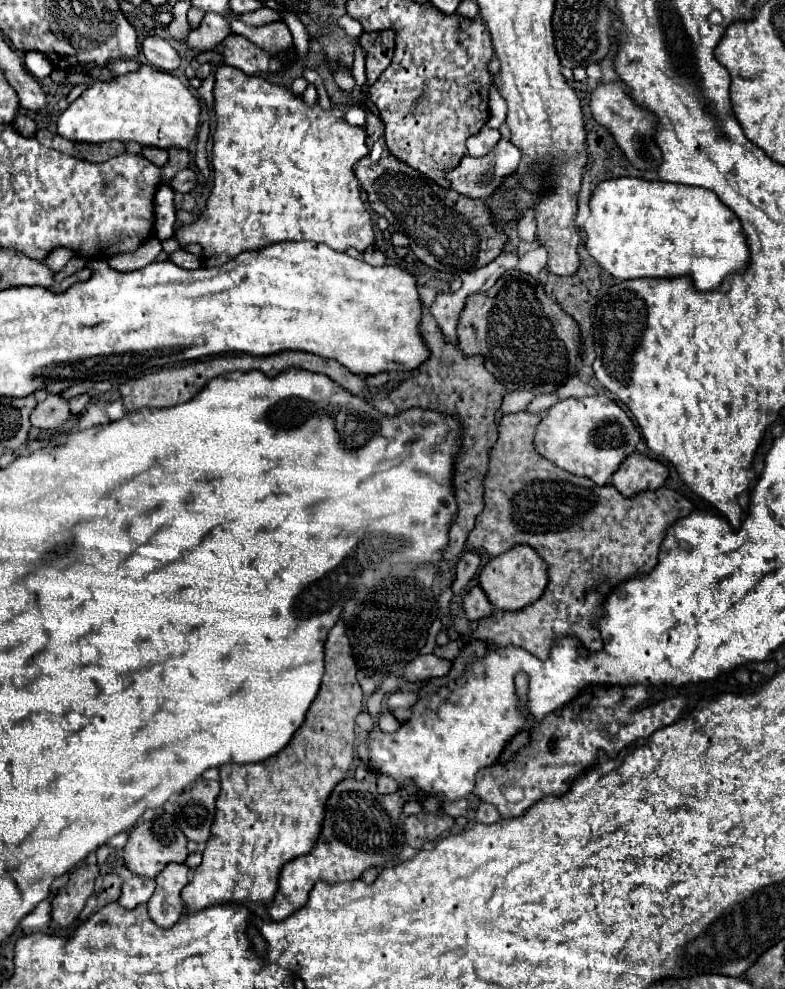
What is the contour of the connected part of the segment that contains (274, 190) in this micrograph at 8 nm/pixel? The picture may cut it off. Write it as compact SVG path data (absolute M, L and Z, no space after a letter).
M218 64L214 78L214 112L218 118L212 152L214 188L200 220L194 226L176 230L178 244L200 244L204 248L204 266L222 266L244 250L260 250L284 240L322 242L336 252L350 246L362 252L372 246L372 214L360 200L360 182L352 170L358 160L368 156L366 130L350 126L338 104L330 110L322 110L320 104L308 106L302 96L296 96L286 86L248 76L238 68Z

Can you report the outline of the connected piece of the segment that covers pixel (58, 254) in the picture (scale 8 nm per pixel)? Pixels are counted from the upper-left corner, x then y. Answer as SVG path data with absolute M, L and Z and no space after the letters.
M56 248L56 250L52 250L52 252L46 256L44 264L46 264L48 268L52 268L54 274L58 274L58 272L68 264L68 260L70 260L72 256L74 256L72 250L68 250L68 248Z

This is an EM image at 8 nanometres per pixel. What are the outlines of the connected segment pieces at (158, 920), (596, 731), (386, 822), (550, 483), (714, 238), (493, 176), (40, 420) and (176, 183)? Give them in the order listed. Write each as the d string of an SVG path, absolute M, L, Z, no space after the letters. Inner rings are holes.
M168 864L156 876L156 892L148 900L152 922L164 930L172 928L184 914L180 890L190 882L190 870L184 864Z
M590 686L558 714L548 714L540 722L530 718L532 726L508 742L496 764L478 770L474 794L494 804L502 818L520 816L540 798L568 792L576 776L596 760L598 750L614 758L630 742L676 722L686 706L686 700L676 696L638 710L642 700L646 700L644 686Z
M368 774L364 780L346 778L342 780L326 802L326 818L322 834L314 850L306 856L300 856L288 862L280 872L280 886L268 916L272 920L286 920L298 912L306 900L308 892L316 882L354 882L370 868L384 868L386 862L392 862L400 856L404 846L402 830L402 804L404 800L398 794L380 794L376 790L376 776ZM402 830L402 840L400 840Z
M526 410L516 414L504 414L498 422L498 442L496 456L494 446L490 452L490 468L484 476L484 510L476 518L476 526L466 540L468 550L484 548L490 556L500 556L514 548L516 544L532 546L548 564L548 588L538 602L528 604L518 612L502 612L494 610L494 614L486 620L478 622L476 636L480 640L492 642L494 646L518 646L528 650L540 660L550 656L550 648L558 638L576 636L588 650L600 652L604 646L598 630L598 620L604 612L604 602L608 594L612 594L620 584L628 582L636 576L646 576L658 564L660 544L670 526L674 526L680 518L686 518L694 506L690 500L682 498L678 492L662 486L658 490L648 490L636 494L632 498L624 498L612 484L604 486L604 494L590 494L592 480L574 476L550 460L542 458L534 450L534 432L540 424L542 414L530 414Z
M618 178L600 182L590 198L590 218L584 222L588 254L614 278L680 278L688 276L698 292L712 292L732 274L744 274L750 252L742 224L712 190L674 182Z
M500 140L486 156L464 156L456 168L446 172L446 180L450 180L452 190L468 198L486 200L500 186L504 176L516 172L520 158L522 152L510 140Z
M50 394L44 402L40 402L32 416L30 422L36 428L42 430L50 430L50 428L58 428L62 422L66 422L70 418L70 400L64 398L62 394Z
M186 168L186 170L180 170L174 180L170 182L170 186L176 190L176 192L192 192L196 186L198 186L198 178L196 178L196 172L192 168Z

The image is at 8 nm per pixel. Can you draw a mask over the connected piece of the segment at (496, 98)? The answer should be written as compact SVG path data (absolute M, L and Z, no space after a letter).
M490 84L490 118L486 124L490 128L498 128L504 120L506 120L506 100L498 94L496 86Z

